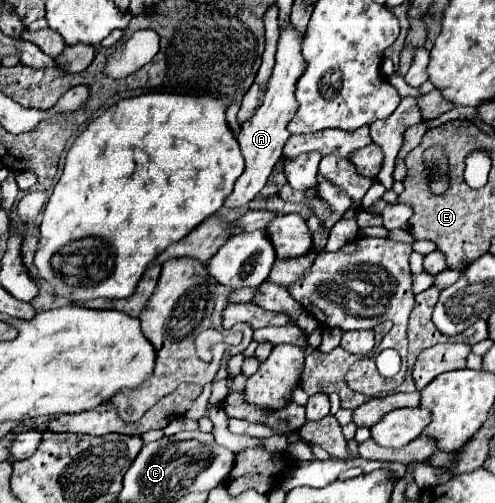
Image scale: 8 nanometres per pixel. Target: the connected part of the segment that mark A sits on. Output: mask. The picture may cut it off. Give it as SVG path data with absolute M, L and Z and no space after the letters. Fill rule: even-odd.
M289 20L283 24L279 48L277 48L277 64L273 68L263 104L249 122L241 124L241 132L237 134L237 140L239 140L239 146L241 146L241 152L245 158L245 172L237 178L231 196L225 200L227 208L237 208L237 206L249 204L255 198L255 194L267 184L267 178L271 176L275 164L279 162L279 158L283 154L283 146L285 146L287 138L291 136L287 126L293 120L293 114L297 112L297 98L295 98L297 78L301 78L301 74L305 72L305 58L301 54L303 38L305 38L305 34L301 34Z

